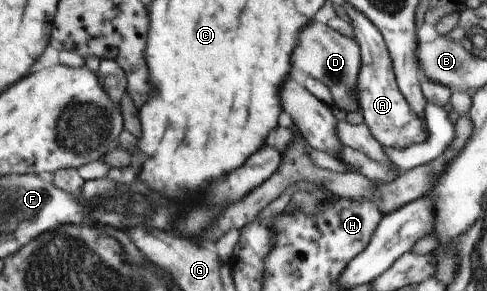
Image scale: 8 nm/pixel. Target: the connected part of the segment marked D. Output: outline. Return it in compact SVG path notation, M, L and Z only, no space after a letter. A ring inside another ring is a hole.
M314 21L308 25L308 29L304 29L304 37L300 37L296 53L292 53L292 65L302 69L308 76L323 81L334 99L340 98L343 92L351 98L355 91L358 69L362 67L362 52L359 44L351 37L332 29L327 23Z

